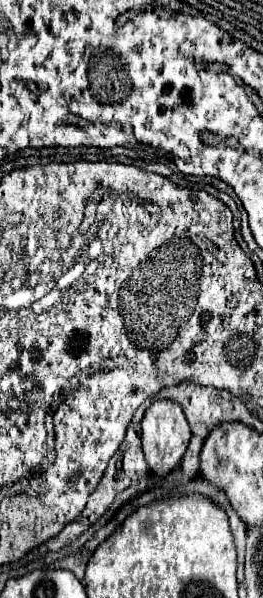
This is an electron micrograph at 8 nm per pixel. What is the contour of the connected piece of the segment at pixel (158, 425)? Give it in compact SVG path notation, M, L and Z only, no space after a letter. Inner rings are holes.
M153 401L151 407L145 411L141 425L143 425L143 435L141 435L143 453L145 453L145 459L149 463L151 473L155 473L159 477L169 475L181 463L181 459L187 451L189 439L191 439L189 423L185 419L183 409L173 401Z

